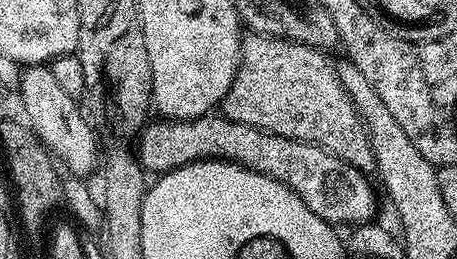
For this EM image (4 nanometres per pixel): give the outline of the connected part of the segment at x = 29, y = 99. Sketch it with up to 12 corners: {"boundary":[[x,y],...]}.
{"boundary":[[25,66],[28,126],[69,176],[96,167],[96,135],[51,66]]}

